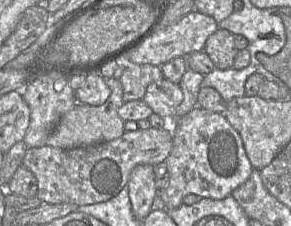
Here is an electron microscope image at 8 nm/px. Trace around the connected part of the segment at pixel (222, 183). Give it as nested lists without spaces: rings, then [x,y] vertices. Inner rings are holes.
[[[196,106],[173,123],[172,148],[165,160],[170,177],[166,188],[160,190],[166,209],[181,206],[184,197],[189,194],[223,199],[248,180],[254,168],[240,134],[224,114]]]

